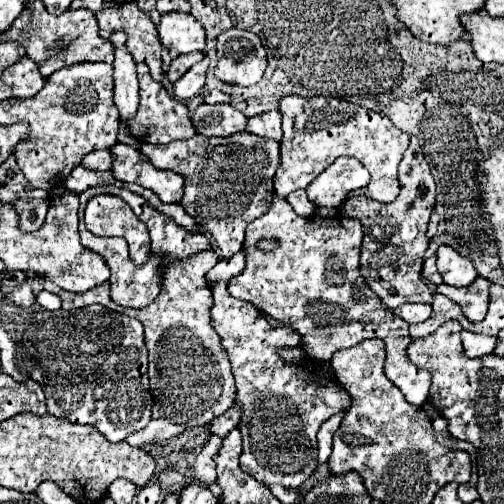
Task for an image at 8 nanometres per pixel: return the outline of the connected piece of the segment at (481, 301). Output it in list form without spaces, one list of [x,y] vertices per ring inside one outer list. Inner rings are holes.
[[[476,277],[476,281],[468,287],[452,287],[452,285],[440,283],[436,285],[436,291],[450,297],[454,303],[458,303],[464,315],[470,321],[478,323],[486,317],[486,311],[488,311],[488,287],[490,287],[488,279]]]

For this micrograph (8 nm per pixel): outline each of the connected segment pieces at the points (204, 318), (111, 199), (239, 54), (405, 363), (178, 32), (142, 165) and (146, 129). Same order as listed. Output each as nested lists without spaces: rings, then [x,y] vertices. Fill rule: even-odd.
[[[204,249],[188,259],[168,259],[164,257],[162,267],[162,291],[156,301],[144,309],[120,307],[110,299],[110,283],[96,285],[84,293],[64,291],[50,281],[44,281],[44,289],[56,293],[62,299],[62,309],[78,309],[92,303],[100,303],[112,311],[120,311],[136,317],[146,329],[146,345],[150,353],[150,389],[154,397],[152,419],[150,423],[132,435],[126,437],[128,445],[144,447],[150,443],[160,443],[180,435],[186,429],[200,427],[222,415],[234,405],[236,383],[232,375],[232,365],[226,349],[220,343],[220,335],[212,327],[212,293],[204,285],[204,273],[208,273],[218,263],[216,251]]]
[[[102,193],[90,197],[86,205],[86,229],[94,235],[114,235],[128,241],[130,261],[138,267],[150,261],[152,247],[146,225],[118,195]]]
[[[230,27],[216,39],[216,77],[232,85],[256,85],[266,71],[266,49],[248,29]]]
[[[274,195],[268,211],[246,227],[242,247],[246,267],[228,281],[228,291],[232,297],[254,303],[262,313],[300,333],[302,349],[316,361],[330,361],[336,351],[354,347],[364,339],[380,337],[386,343],[386,377],[394,381],[412,405],[422,407],[428,399],[430,373],[418,369],[406,357],[406,347],[412,341],[408,323],[396,319],[390,309],[380,305],[368,285],[364,285],[358,263],[360,243],[360,221],[348,219],[342,213],[328,219],[304,219],[294,213],[284,197]],[[262,237],[278,239],[280,247],[272,253],[260,253],[256,241]]]
[[[164,13],[158,25],[160,41],[166,49],[176,53],[204,51],[204,27],[190,13]]]
[[[116,143],[112,147],[114,163],[112,171],[120,181],[138,183],[142,187],[152,189],[164,203],[180,201],[184,191],[184,177],[180,173],[172,173],[170,169],[154,167],[148,157],[144,157],[138,149]]]
[[[138,63],[138,81],[140,81],[140,107],[136,117],[130,121],[132,135],[142,143],[172,143],[176,139],[190,139],[196,135],[196,129],[188,117],[188,109],[182,101],[168,95],[162,83],[150,77],[150,71],[144,63]]]

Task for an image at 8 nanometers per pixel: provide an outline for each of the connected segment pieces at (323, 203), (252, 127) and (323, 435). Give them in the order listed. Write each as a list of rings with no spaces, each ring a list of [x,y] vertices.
[[[340,157],[316,177],[306,193],[316,207],[336,209],[340,203],[344,203],[350,191],[368,185],[368,181],[370,173],[360,161],[352,157]]]
[[[268,111],[268,113],[262,113],[262,115],[256,115],[256,117],[248,119],[246,131],[254,133],[254,135],[260,135],[260,137],[268,137],[268,139],[280,141],[282,139],[280,123],[282,123],[280,111]]]
[[[344,411],[334,413],[330,419],[326,419],[318,431],[318,465],[322,465],[332,451],[332,435],[338,429],[340,421],[344,419]]]

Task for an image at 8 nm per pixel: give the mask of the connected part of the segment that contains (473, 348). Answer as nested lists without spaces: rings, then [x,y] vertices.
[[[462,331],[462,345],[464,345],[464,351],[470,357],[482,357],[488,351],[490,353],[494,351],[496,337],[484,337],[484,335],[474,335],[474,333],[468,333],[468,331]]]

